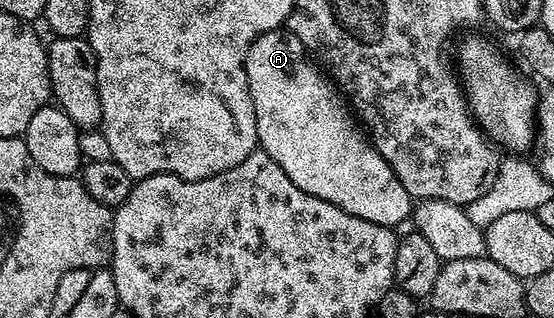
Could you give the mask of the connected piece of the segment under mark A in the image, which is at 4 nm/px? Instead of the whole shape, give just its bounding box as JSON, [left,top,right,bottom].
[244,28,413,228]

